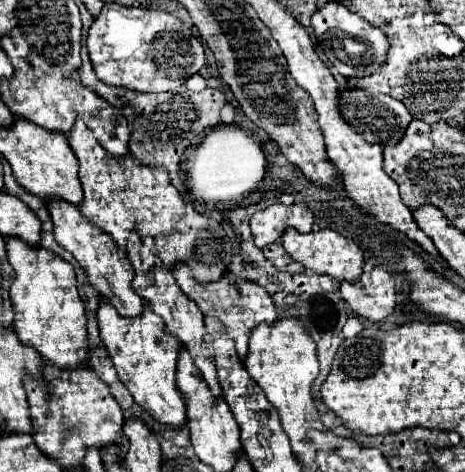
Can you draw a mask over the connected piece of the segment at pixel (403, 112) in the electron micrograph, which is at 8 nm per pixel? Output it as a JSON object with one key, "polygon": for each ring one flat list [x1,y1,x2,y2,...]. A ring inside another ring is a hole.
{"polygon":[[342,83,338,89,338,107,342,113,342,119,352,125,352,129,356,133,360,133,364,137,364,141,368,143,376,143,376,145,398,145,400,139,406,133,406,127,412,121,412,115,408,113,408,109,404,107,402,101,388,97,388,95,370,95,360,87,354,87,350,83]]}

